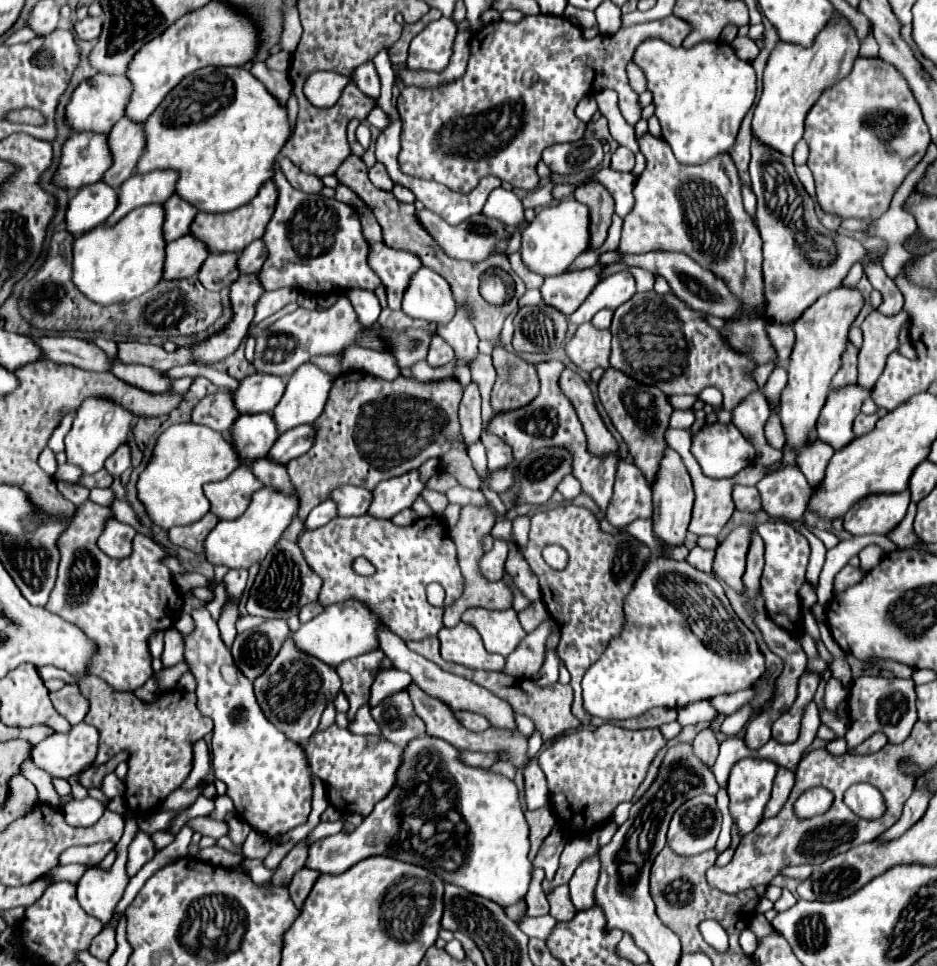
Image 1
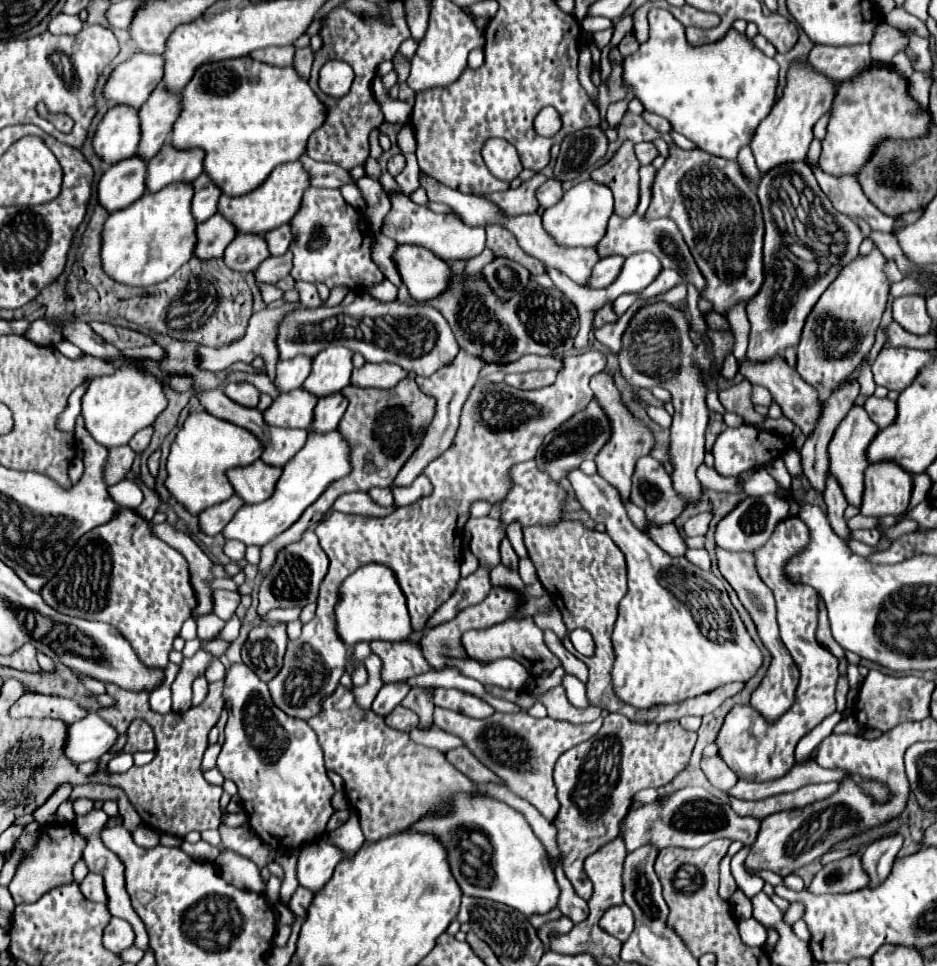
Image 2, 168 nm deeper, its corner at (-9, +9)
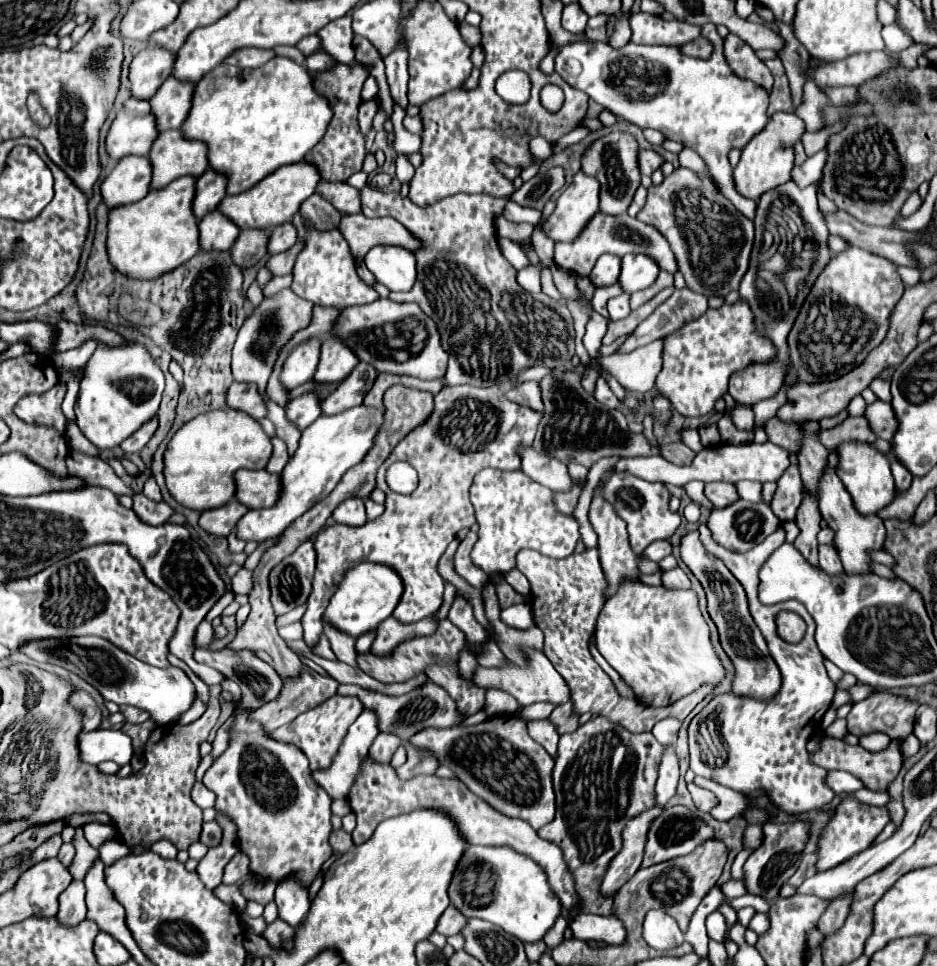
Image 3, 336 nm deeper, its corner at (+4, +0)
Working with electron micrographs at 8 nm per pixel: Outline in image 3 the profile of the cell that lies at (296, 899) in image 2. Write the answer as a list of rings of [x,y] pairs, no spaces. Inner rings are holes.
[[[276,918],[272,924],[268,924],[268,928],[264,930],[264,938],[270,940],[272,946],[282,946],[284,940],[292,940],[294,936],[294,926],[290,926],[288,922]]]

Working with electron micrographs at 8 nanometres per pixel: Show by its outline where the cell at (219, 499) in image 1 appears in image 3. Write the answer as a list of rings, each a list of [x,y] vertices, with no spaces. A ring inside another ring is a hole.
[[[238,470],[234,474],[236,494],[234,498],[246,508],[268,508],[278,500],[280,478],[266,470]]]

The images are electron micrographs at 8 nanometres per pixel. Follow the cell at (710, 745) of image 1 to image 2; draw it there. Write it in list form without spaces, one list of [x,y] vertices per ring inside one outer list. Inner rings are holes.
[[[719,755],[701,759],[701,769],[709,779],[709,783],[719,791],[727,791],[737,783],[737,775],[733,775],[733,771],[721,761]]]

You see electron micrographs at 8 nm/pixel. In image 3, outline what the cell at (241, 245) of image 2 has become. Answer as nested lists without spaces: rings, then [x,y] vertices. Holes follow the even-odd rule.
[[[242,230],[234,246],[230,248],[232,262],[238,268],[256,266],[260,260],[266,258],[266,240],[268,230]]]

